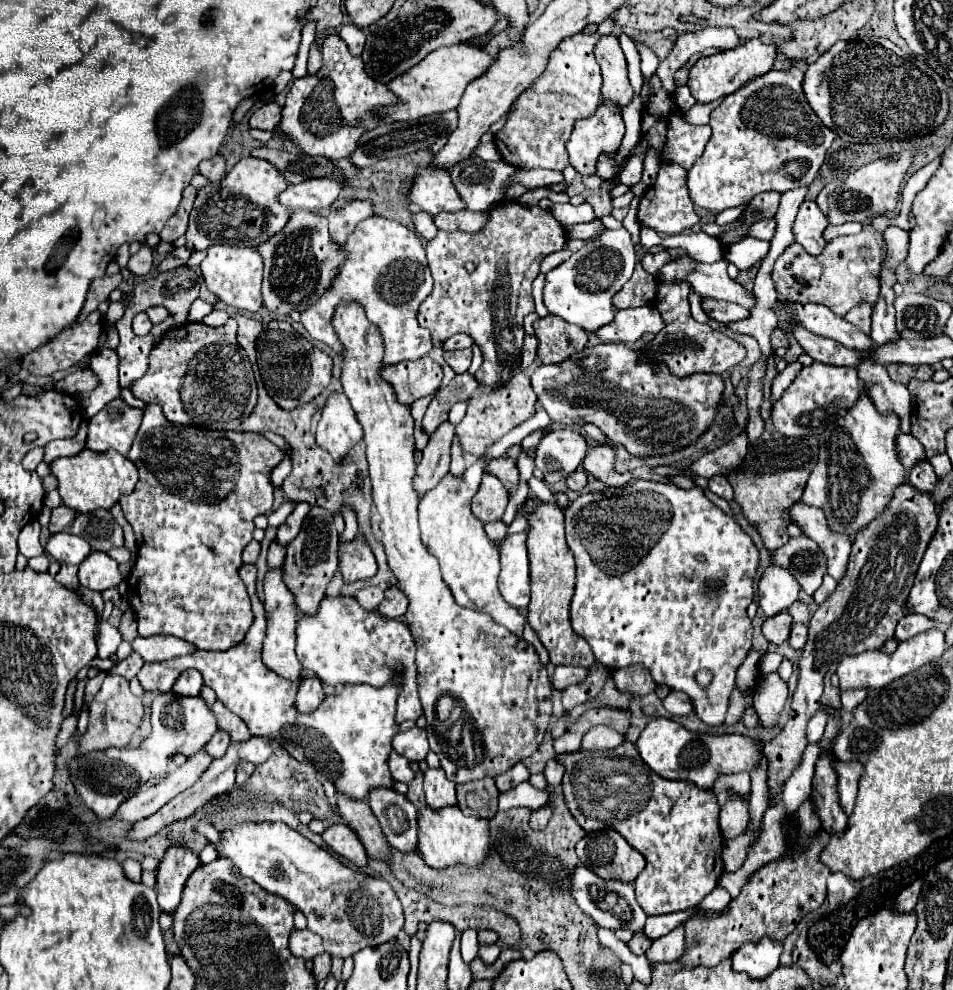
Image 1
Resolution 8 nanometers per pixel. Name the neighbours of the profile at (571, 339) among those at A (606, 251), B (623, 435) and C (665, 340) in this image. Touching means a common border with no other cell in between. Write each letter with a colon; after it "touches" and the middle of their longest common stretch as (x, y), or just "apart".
A: touches (569, 322)
B: touches (563, 359)
C: apart

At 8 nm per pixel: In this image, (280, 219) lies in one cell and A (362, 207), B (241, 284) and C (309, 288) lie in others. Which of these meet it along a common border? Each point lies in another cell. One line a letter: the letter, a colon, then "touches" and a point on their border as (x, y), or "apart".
A: apart
B: touches (231, 245)
C: touches (274, 233)

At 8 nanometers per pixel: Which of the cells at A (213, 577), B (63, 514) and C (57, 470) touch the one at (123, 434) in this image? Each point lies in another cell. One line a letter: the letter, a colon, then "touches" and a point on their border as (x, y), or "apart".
A: touches (135, 434)
B: apart
C: touches (106, 451)

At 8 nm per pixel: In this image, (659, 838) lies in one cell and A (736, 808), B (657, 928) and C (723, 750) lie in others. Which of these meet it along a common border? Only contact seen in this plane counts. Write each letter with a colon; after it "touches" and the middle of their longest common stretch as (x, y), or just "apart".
A: touches (719, 822)
B: touches (659, 914)
C: touches (666, 777)

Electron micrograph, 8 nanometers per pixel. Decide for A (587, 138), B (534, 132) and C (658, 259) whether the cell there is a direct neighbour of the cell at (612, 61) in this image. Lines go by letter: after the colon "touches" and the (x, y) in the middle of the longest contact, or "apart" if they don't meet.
A: touches (613, 101)
B: touches (599, 64)
C: apart

